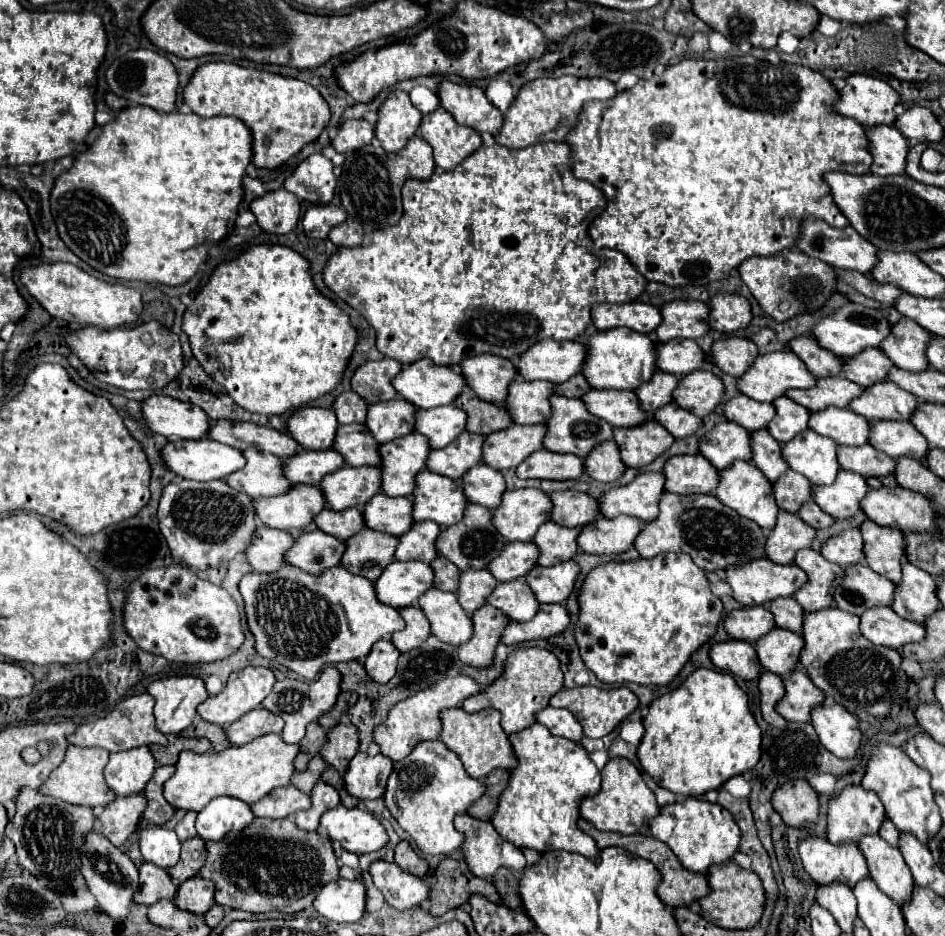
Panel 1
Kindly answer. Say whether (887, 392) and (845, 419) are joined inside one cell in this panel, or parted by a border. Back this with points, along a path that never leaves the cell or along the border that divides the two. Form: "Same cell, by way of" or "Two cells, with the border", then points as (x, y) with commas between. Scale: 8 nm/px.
Two cells, with the border (848, 407), (850, 410), (852, 410), (852, 412), (856, 412), (856, 414), (859, 414), (861, 417), (864, 417), (866, 418), (866, 420), (869, 421)

